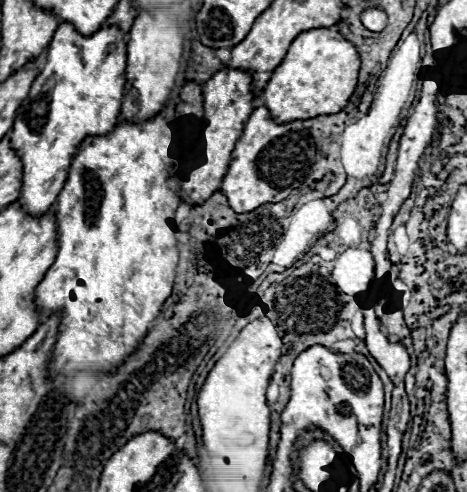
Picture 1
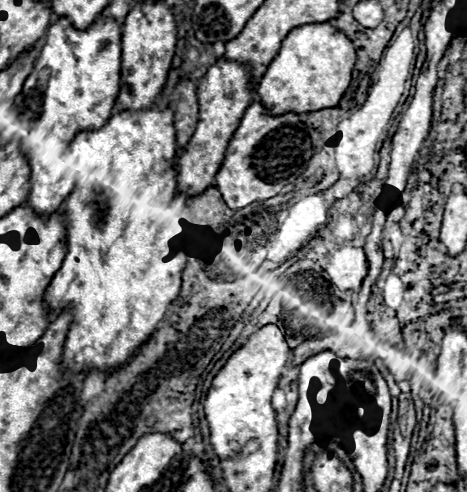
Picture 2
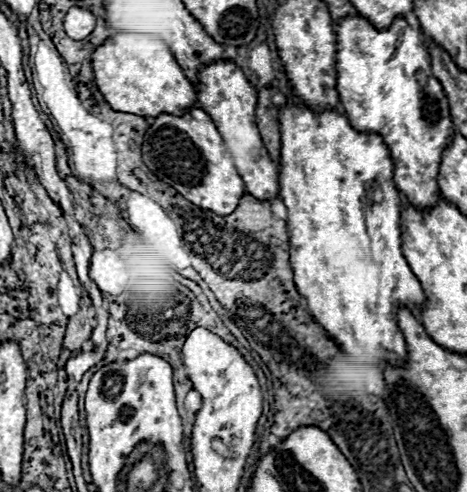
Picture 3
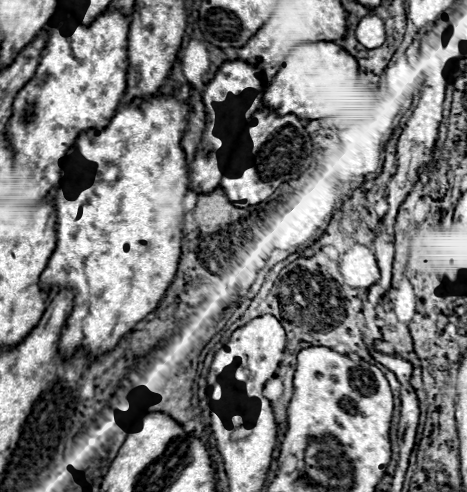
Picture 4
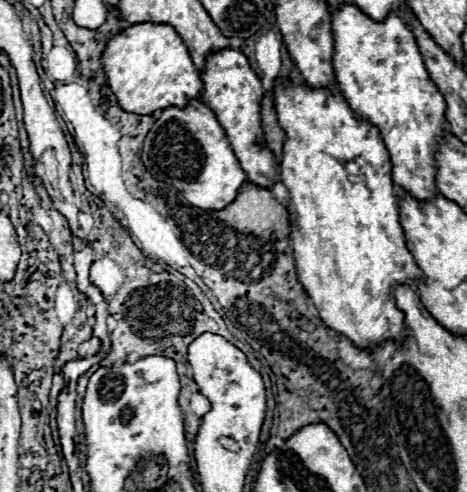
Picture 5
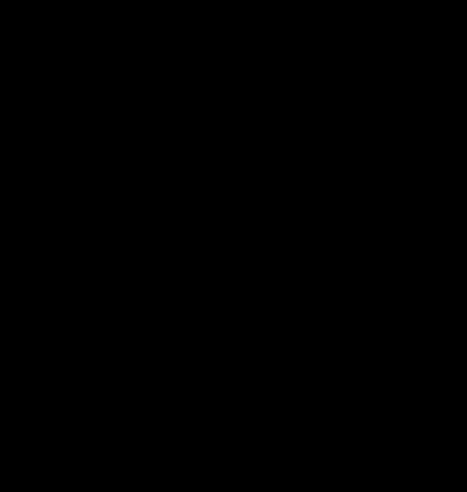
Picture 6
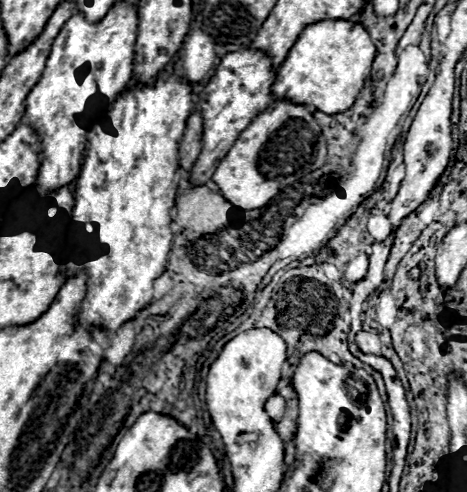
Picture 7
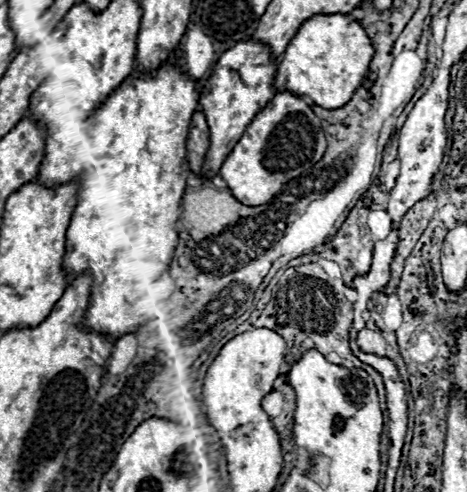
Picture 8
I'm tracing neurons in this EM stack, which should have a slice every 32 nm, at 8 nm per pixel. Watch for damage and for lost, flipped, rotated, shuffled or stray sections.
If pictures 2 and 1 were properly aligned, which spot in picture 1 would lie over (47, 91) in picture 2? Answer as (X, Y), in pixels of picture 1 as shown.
(53, 95)

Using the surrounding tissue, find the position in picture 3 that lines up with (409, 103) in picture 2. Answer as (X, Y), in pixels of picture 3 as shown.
(37, 107)

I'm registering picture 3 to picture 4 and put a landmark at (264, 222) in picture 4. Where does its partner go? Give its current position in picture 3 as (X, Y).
(198, 227)

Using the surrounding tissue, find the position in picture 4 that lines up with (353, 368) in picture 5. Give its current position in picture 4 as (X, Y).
(113, 367)

